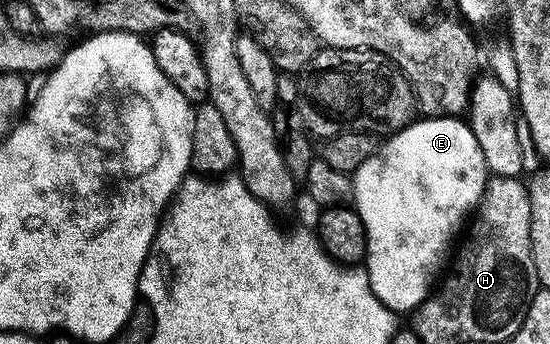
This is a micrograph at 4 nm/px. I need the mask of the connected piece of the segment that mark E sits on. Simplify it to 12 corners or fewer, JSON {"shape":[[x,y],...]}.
{"shape":[[459,117],[420,118],[355,172],[365,270],[414,313],[487,192]]}

